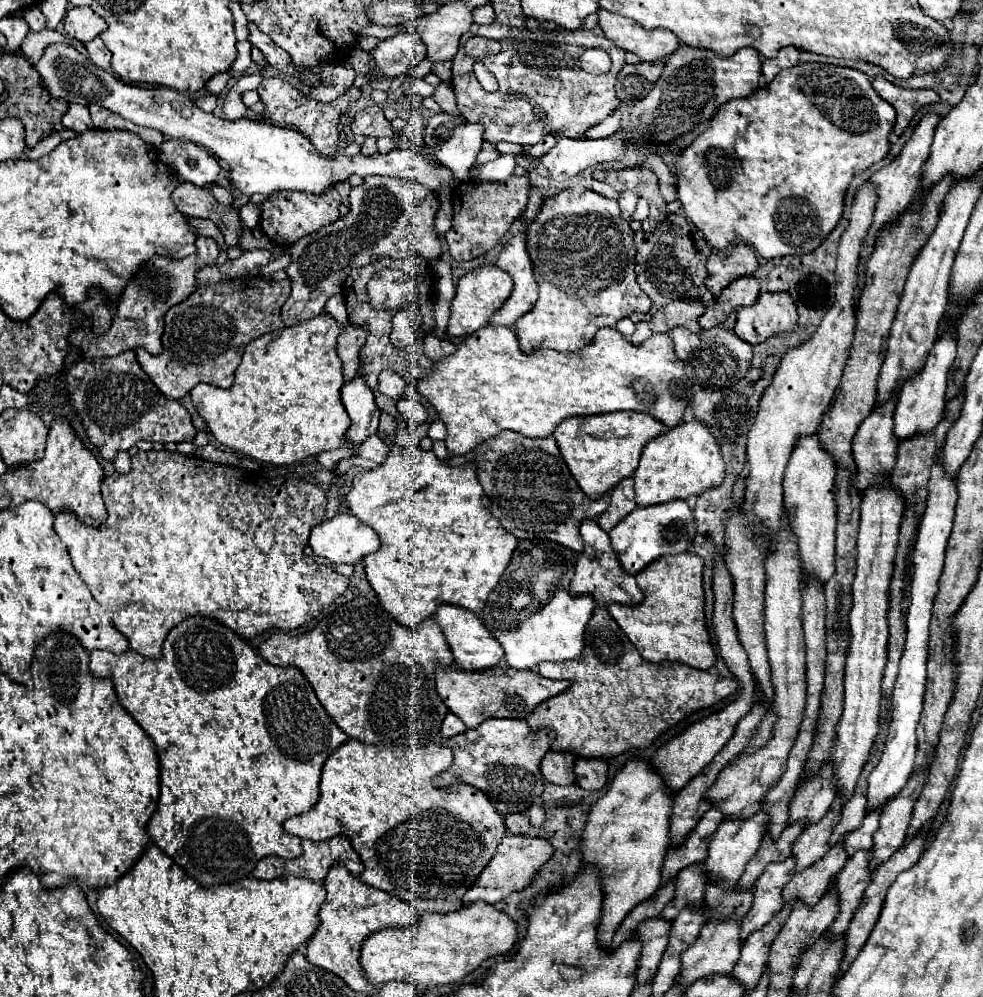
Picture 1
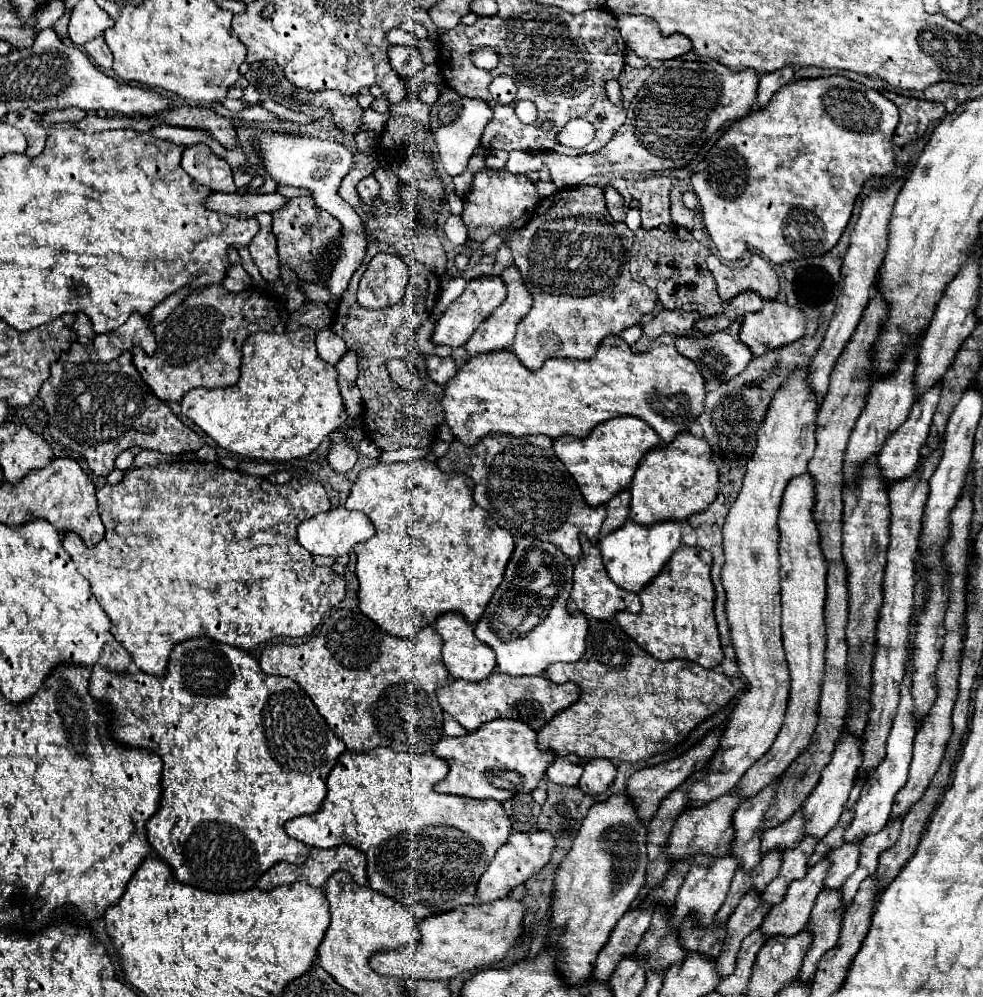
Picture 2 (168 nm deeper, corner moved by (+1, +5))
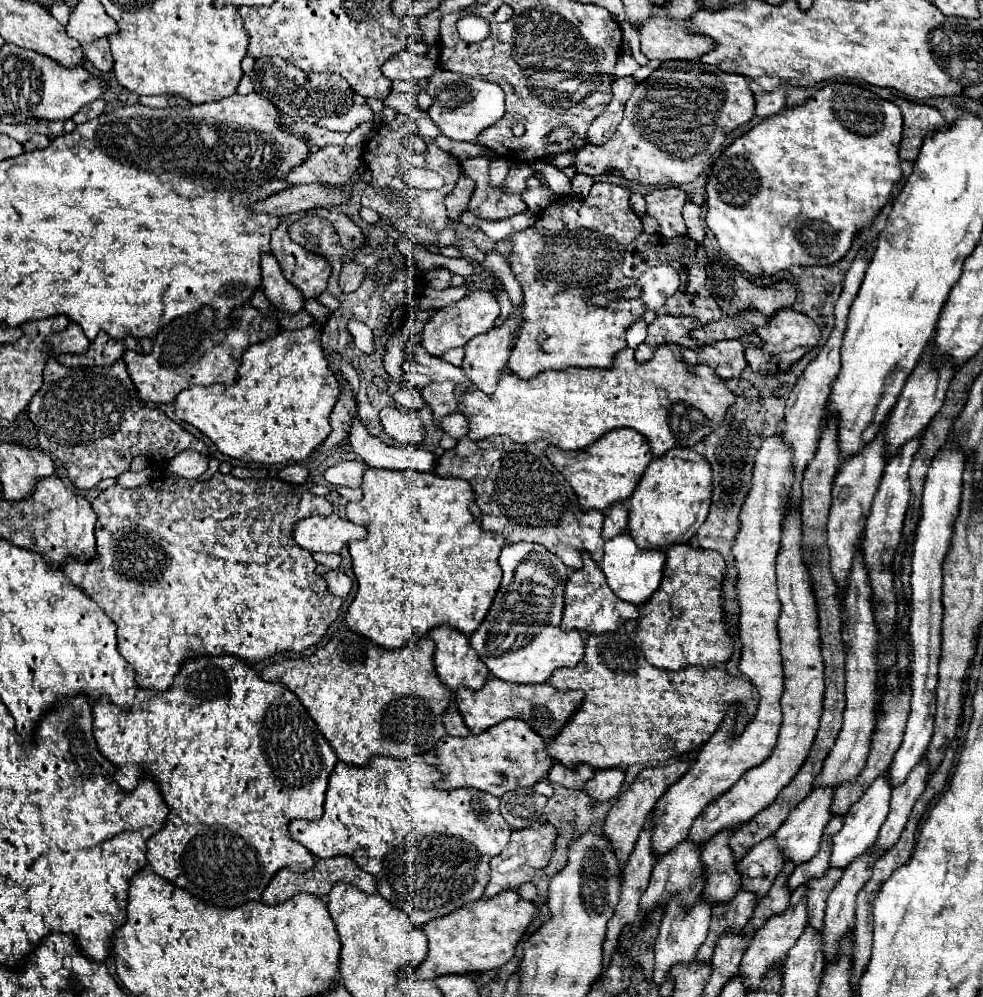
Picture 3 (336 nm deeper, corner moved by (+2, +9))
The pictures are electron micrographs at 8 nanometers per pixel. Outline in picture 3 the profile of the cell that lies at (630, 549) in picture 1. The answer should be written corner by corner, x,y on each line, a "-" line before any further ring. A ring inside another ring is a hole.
622,533
610,541
604,541
604,559
600,563
600,569
604,571
610,589
620,599
634,603
634,605
642,605
658,589
658,585
662,581
664,563
666,563
664,549
638,549
638,545
630,537
630,533

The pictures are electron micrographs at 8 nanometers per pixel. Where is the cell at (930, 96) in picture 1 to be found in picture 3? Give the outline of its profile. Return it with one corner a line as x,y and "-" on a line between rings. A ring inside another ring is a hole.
890,95
890,101
896,103
904,115
904,131
902,131
902,143
900,143
900,159
914,161
924,137
938,129
940,125
946,125
942,113
930,105
920,105
906,101
902,97

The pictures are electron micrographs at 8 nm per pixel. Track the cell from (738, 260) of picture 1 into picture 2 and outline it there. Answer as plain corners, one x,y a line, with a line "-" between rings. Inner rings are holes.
715,255
707,257
707,267
713,273
719,297
729,303
735,295
743,291
755,291
761,299
769,301
779,295
779,277
769,261
759,255
753,255
745,267
729,267
721,263

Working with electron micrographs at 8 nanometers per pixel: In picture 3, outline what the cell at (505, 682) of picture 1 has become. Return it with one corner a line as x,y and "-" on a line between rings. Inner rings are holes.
488,679
482,689
456,689
456,705
462,713
462,719
466,721
468,729
478,735
486,731
488,727
504,721
504,719
522,719
528,723
534,731
540,733
544,741
550,741
554,735
560,733
564,723
570,719
570,715
580,707
584,693
582,691
566,691
560,693
552,685
510,685
510,681
498,681

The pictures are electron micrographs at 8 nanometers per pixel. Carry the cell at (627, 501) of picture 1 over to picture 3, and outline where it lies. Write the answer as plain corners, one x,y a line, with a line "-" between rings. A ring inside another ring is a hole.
618,501
614,505
610,505
604,511
604,529
602,529
602,537
604,539
612,539
620,533
624,533
628,529
628,507
624,501

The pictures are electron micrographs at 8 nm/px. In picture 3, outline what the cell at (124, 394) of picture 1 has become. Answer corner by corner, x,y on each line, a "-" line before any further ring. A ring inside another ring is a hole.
48,359
44,367
44,383
32,397
28,411
38,431
38,443
42,451
58,457
64,463
70,481
78,489
92,489
106,477
118,477
120,473
130,469
130,461
136,455
146,455
150,461
164,465
184,449
194,449
204,455
208,453
204,441
196,439
192,433
174,423
160,407
146,405
138,397
138,391
134,389
134,383
130,381
126,363
122,359
118,359
110,367
66,367
56,359

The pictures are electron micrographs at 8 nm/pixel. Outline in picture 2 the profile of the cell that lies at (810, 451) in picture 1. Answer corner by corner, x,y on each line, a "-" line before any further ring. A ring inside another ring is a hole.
801,475
789,481
783,505
779,511
779,561
781,561
781,603
783,603
783,647
787,653
787,663
791,671
791,693
789,693
789,705
785,713
785,723
773,743
773,747
741,777
735,789
741,799
751,799
765,787
769,787
775,779
779,779
785,769
809,747
811,735
817,727
817,715
819,715
819,697
821,697
821,683
823,683
823,671
825,671
825,629
823,629
823,597
825,597
825,585
823,577
827,575
827,563
823,561
823,553
819,553
819,531
815,529
815,521
811,517
811,507
815,505
815,485
811,483
811,477

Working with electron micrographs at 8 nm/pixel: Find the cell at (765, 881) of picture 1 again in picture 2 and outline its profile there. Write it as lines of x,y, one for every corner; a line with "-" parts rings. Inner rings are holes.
755,891
747,893
739,901
739,907
733,911
733,915
727,921
727,935
723,941
723,949
715,963
715,969
721,979
729,977
733,973
741,941
761,925
761,921
769,913
769,909
771,909
771,905
765,905
761,901
761,895

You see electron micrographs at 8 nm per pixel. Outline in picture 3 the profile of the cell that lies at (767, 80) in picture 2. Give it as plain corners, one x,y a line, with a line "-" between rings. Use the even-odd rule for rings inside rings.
780,85
778,89
766,93
766,91
760,91
756,97
756,115
758,117
770,117
770,115
776,115
784,109
786,105
786,85

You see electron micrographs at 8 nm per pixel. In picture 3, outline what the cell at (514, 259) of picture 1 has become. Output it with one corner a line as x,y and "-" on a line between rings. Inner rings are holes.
522,305
514,307
504,325
492,327
488,333
476,335
466,343
462,369
476,389
484,393
494,393
496,379
508,363
520,321
522,321

